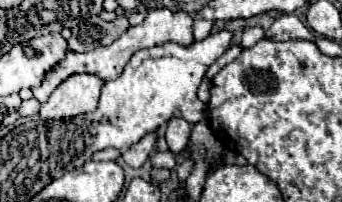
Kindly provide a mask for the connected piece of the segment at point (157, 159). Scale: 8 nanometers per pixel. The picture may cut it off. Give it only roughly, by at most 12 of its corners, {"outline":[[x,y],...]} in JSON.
{"outline":[[156,152],[152,166],[172,170],[176,168],[176,154]]}

